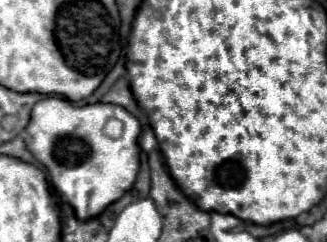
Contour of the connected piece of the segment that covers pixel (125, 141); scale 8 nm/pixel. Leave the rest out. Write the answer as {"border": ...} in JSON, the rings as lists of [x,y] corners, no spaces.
{"border":[[[59,96],[41,98],[31,110],[25,132],[31,136],[27,150],[47,168],[53,188],[65,196],[67,204],[81,220],[101,214],[101,210],[119,200],[137,178],[137,136],[141,124],[123,106],[103,102],[77,106]]]}

